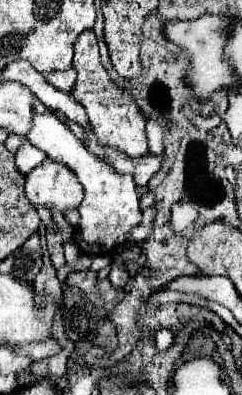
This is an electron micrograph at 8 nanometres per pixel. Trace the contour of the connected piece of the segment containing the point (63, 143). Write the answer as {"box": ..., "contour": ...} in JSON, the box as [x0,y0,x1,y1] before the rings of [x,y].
{"box":[28,111,142,255],"contour":[[[46,111],[42,115],[34,113],[32,129],[28,131],[28,141],[42,149],[52,161],[68,165],[84,185],[86,197],[80,211],[80,223],[74,227],[74,241],[80,247],[80,251],[88,255],[108,255],[118,245],[124,245],[130,239],[130,233],[134,227],[142,221],[142,209],[140,209],[140,197],[136,193],[136,183],[132,175],[116,173],[108,163],[100,161],[96,155],[88,153],[88,149],[76,139],[76,135],[56,119],[52,111]]]}

